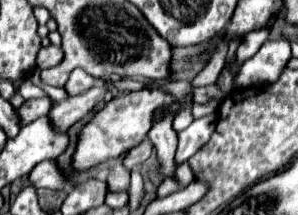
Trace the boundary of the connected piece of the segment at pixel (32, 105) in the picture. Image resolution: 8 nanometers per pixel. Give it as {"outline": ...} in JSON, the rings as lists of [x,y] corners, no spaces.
{"outline":[[[45,94],[41,98],[31,98],[27,100],[21,108],[19,108],[19,118],[21,118],[21,124],[29,124],[41,116],[47,116],[49,110],[53,106],[53,100]]]}

